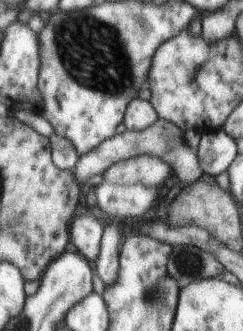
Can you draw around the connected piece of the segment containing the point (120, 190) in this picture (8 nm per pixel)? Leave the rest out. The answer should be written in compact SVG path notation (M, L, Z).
M102 182L95 186L95 201L98 210L114 218L140 218L152 206L156 198L156 187L140 183L115 185Z

